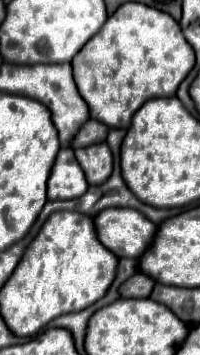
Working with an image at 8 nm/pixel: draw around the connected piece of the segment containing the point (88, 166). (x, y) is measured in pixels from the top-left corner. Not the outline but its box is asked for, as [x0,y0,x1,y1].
[76,143,112,185]

